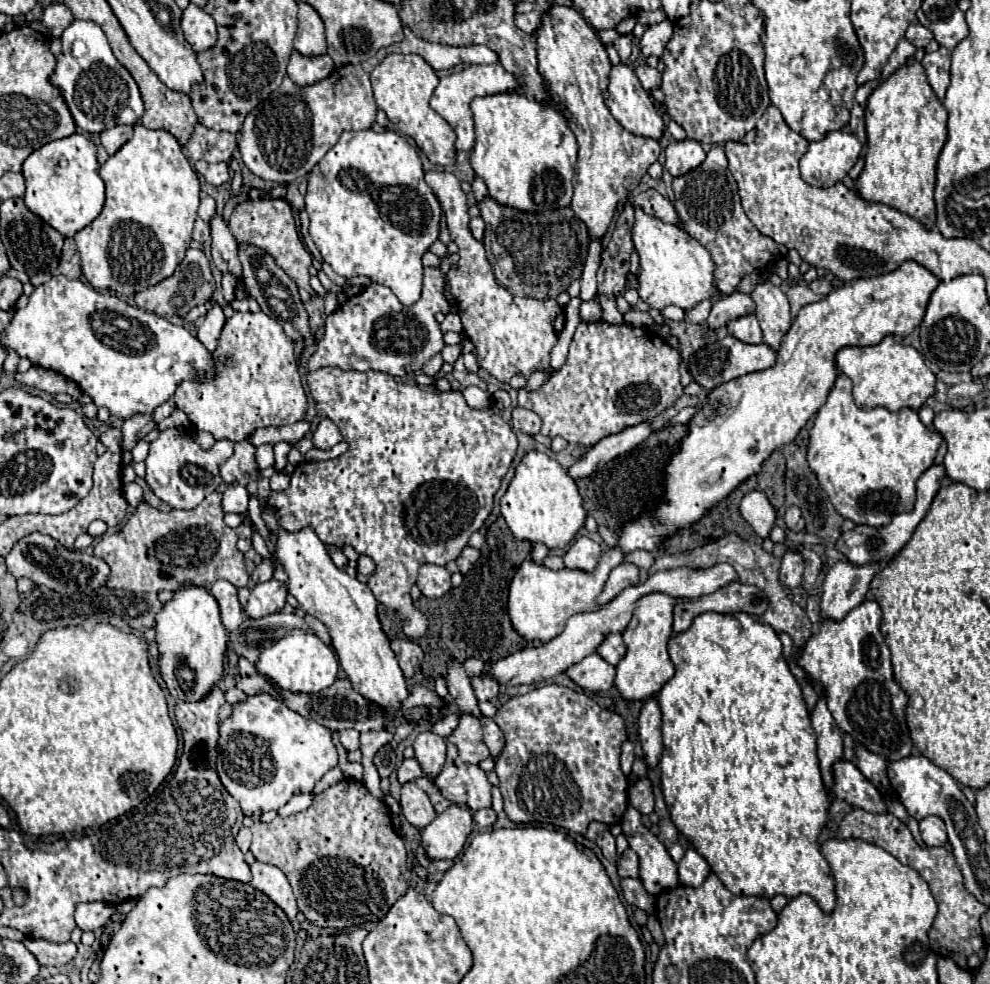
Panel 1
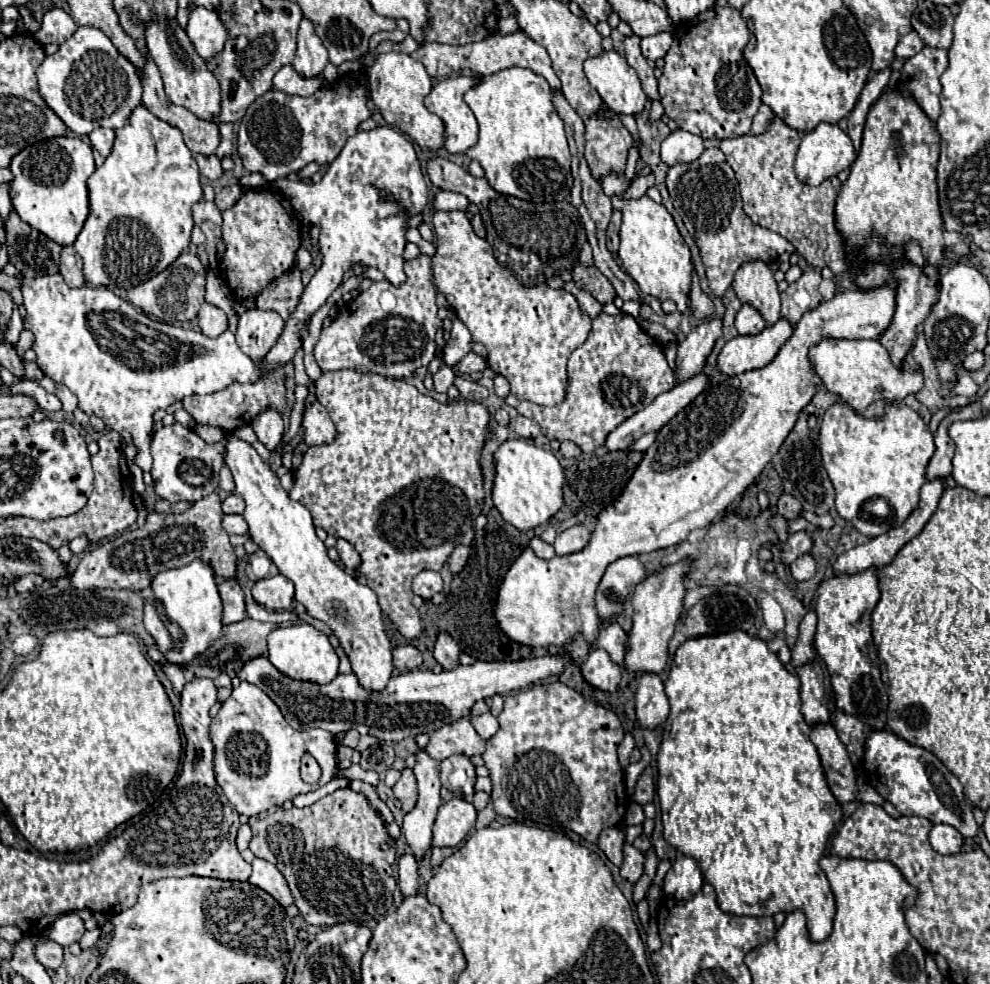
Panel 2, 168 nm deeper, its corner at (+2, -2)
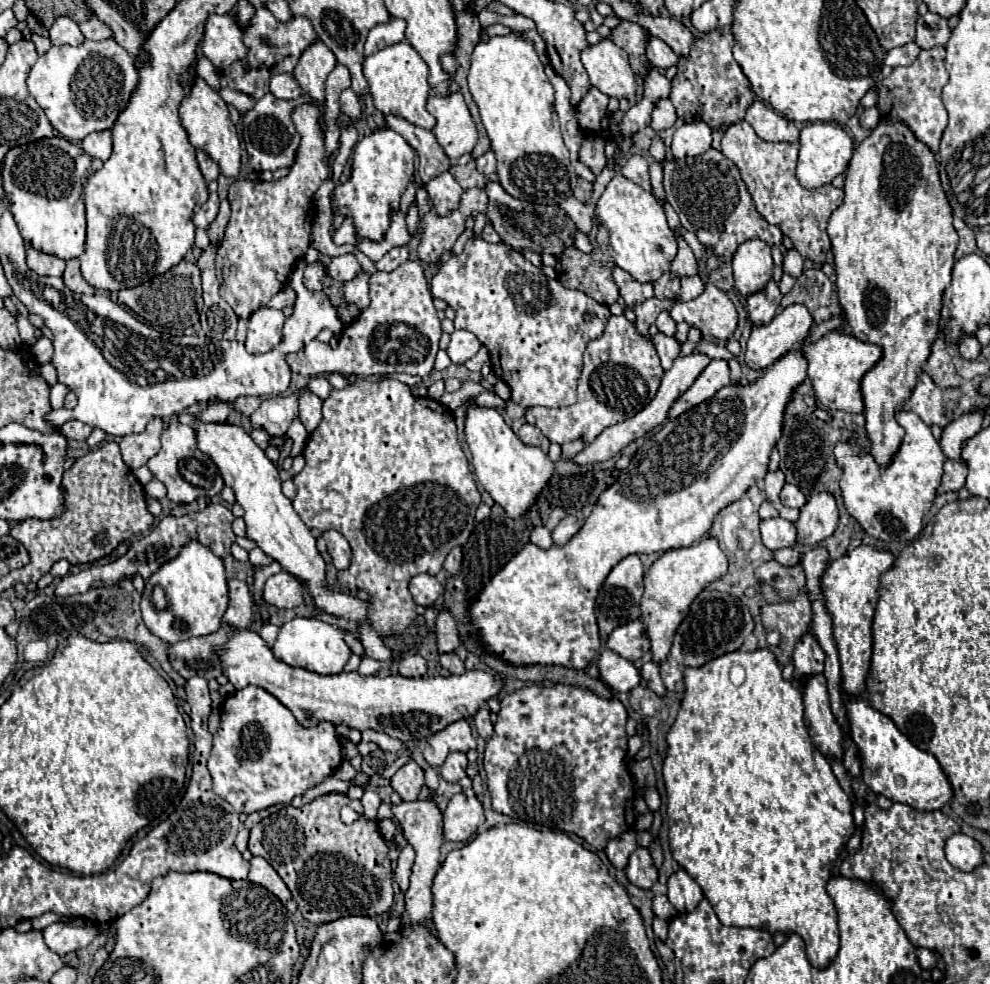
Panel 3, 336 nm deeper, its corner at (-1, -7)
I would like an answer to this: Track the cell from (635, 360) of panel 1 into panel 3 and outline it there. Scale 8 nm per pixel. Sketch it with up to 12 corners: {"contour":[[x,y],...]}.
{"contour":[[624,314],[586,346],[578,402],[532,406],[550,442],[590,444],[650,404],[664,368]]}

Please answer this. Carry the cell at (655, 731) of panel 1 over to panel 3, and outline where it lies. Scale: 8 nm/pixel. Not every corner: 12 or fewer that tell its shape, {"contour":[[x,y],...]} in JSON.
{"contour":[[644,662],[642,678],[656,696],[666,696],[660,668]]}

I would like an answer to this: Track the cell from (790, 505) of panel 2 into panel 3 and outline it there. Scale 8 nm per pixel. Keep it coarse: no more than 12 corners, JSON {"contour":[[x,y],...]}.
{"contour":[[784,484],[780,502],[788,508],[802,508],[806,498],[794,484]]}

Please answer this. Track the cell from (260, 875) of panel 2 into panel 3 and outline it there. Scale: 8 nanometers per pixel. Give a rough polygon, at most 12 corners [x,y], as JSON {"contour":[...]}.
{"contour":[[260,856],[250,862],[248,880],[264,886],[282,904],[292,900],[276,870]]}

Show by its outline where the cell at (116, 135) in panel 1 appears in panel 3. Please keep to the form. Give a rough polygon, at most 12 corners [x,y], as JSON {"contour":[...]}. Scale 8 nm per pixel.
{"contour":[[110,130],[88,134],[82,148],[106,162],[112,154]]}

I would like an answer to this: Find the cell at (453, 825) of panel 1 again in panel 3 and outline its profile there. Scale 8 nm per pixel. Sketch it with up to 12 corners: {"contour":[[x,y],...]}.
{"contour":[[456,794],[444,810],[444,838],[466,842],[484,824],[482,802]]}

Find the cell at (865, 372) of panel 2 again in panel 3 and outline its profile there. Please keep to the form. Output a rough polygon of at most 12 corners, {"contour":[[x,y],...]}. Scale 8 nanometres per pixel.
{"contour":[[830,332],[804,346],[830,410],[862,414],[862,378],[882,348]]}

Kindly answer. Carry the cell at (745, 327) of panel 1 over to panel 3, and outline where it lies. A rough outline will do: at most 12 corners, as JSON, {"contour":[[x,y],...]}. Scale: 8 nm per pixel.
{"contour":[[774,280],[748,298],[748,320],[766,326],[782,292]]}

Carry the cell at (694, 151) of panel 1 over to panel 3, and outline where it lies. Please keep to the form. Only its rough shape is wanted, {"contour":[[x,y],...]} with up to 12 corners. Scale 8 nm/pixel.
{"contour":[[682,124],[672,138],[676,160],[710,148],[706,124]]}

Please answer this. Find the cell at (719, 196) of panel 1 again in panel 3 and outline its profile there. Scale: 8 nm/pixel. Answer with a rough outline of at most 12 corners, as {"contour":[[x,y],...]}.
{"contour":[[720,150],[664,164],[682,226],[718,258],[782,246]]}

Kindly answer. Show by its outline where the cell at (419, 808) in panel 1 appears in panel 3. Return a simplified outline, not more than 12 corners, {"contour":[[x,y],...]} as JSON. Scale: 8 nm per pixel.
{"contour":[[410,760],[392,776],[404,802],[418,800],[424,770]]}

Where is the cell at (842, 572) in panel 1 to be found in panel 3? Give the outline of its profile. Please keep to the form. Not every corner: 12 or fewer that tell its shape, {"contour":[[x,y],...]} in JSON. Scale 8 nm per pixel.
{"contour":[[946,460],[938,494],[958,492],[966,482],[960,460]]}

